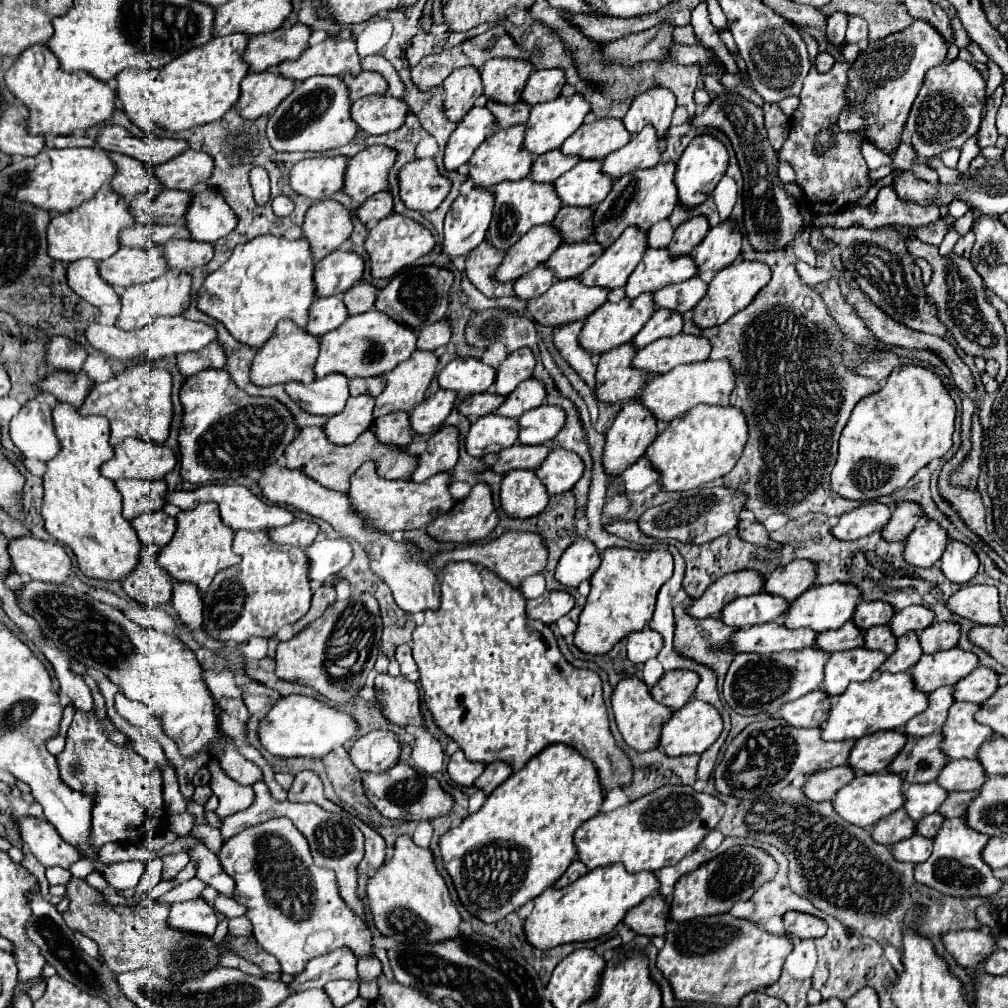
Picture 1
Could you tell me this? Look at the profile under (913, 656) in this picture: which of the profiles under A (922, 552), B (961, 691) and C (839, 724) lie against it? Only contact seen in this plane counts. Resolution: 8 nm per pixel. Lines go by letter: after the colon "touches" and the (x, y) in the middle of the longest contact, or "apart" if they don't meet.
A: apart
B: apart
C: touches (894, 672)

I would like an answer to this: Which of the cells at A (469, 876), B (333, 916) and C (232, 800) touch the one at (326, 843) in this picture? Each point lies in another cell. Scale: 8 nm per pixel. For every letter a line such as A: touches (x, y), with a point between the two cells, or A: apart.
A: apart
B: touches (311, 856)
C: touches (247, 807)

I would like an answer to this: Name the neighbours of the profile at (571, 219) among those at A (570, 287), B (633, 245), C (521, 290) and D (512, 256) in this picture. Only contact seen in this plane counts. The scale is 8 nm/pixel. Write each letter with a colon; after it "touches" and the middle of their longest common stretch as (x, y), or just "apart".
A: apart
B: apart
C: apart
D: touches (556, 231)

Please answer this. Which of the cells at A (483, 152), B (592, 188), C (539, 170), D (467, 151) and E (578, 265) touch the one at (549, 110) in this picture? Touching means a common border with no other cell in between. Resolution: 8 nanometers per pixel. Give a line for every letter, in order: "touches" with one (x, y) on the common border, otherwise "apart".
A: touches (523, 141)
B: apart
C: touches (547, 151)
D: apart
E: apart

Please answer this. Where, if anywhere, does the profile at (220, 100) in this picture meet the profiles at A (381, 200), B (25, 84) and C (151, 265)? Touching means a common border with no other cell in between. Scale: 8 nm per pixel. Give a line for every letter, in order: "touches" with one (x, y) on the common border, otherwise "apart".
A: apart
B: touches (115, 95)
C: apart

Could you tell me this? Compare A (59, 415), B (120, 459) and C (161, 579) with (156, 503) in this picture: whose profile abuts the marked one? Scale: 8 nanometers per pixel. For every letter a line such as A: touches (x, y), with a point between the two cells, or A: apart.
A: touches (121, 502)
B: touches (139, 478)
C: apart

